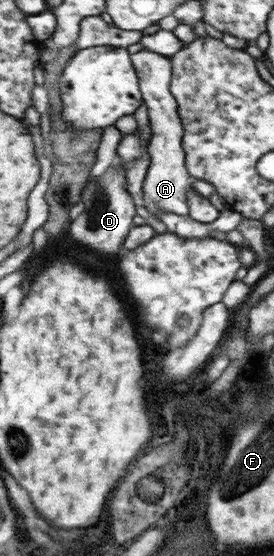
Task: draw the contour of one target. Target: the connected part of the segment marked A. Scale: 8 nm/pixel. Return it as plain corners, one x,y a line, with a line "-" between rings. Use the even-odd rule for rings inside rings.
143,49
132,55
132,63
136,67
137,74
140,75
140,88
144,95
152,130
152,138
148,145
151,162
143,182
145,207
157,219
160,219
161,212
189,216
187,188
193,185
194,180
186,166
186,151
182,144
184,125
178,112
178,102
171,91
172,58

